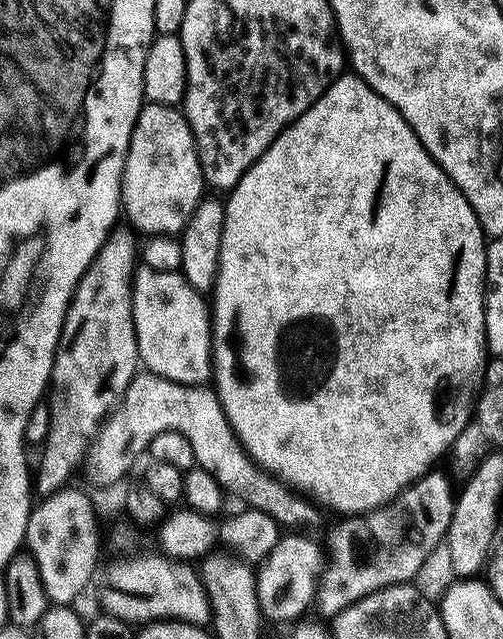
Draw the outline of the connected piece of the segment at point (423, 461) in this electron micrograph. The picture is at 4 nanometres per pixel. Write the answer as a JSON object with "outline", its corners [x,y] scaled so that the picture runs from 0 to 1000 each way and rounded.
{"outline":[[[708,114],[672,117],[670,125],[634,152],[634,158],[626,158],[626,164],[618,164],[618,171],[610,171],[610,177],[602,177],[577,199],[563,202],[563,208],[555,208],[555,214],[547,214],[547,221],[523,239],[523,246],[515,246],[515,252],[507,252],[507,258],[499,258],[499,264],[491,264],[491,271],[483,271],[479,282],[453,300],[445,319],[443,377],[435,390],[431,437],[423,443],[419,457],[419,516],[423,520],[419,599],[429,610],[431,626],[439,629],[439,638],[451,653],[451,659],[471,681],[471,689],[481,693],[487,707],[495,710],[519,736],[557,751],[567,762],[612,778],[624,789],[672,800],[672,808],[720,806],[726,800],[742,800],[748,793],[759,793],[765,787],[781,786],[785,776],[795,775],[815,756],[823,756],[841,743],[851,743],[857,732],[867,726],[861,723],[883,706],[887,710],[899,701],[903,690],[913,684],[913,678],[936,654],[934,638],[909,637],[901,643],[901,629],[909,624],[909,610],[938,587],[954,588],[968,567],[968,545],[964,541],[964,459],[968,454],[964,448],[964,390],[968,369],[956,357],[944,327],[936,327],[928,308],[920,308],[920,302],[893,282],[885,266],[853,244],[849,233],[841,233],[833,214],[825,214],[817,196],[809,196],[805,185],[769,156],[753,152],[753,146],[746,146],[746,139],[738,139],[738,133],[722,128]]]}

